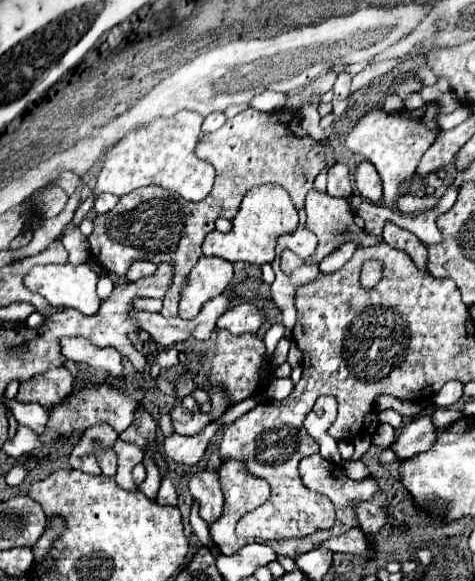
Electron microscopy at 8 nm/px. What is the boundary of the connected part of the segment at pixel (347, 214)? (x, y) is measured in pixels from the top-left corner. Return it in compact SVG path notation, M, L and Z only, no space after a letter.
M310 190L308 196L306 196L306 200L304 200L304 210L306 210L306 228L318 236L318 248L316 248L316 252L308 260L298 258L290 250L284 250L282 252L282 272L286 272L286 274L290 274L294 268L298 268L302 264L318 264L324 256L328 256L330 252L334 252L344 242L354 240L360 246L374 246L374 244L378 244L382 240L382 236L368 236L364 232L356 232L356 234L350 234L348 232L348 228L354 224L354 214L352 214L350 204L348 204L346 198L332 198L326 192Z

